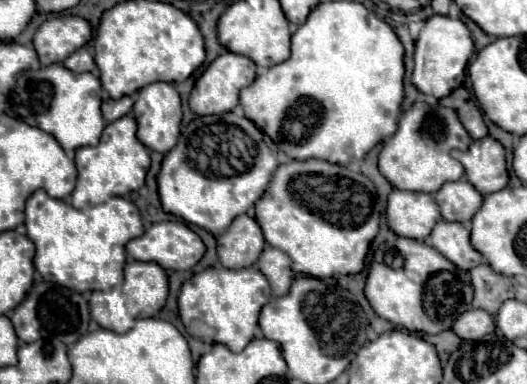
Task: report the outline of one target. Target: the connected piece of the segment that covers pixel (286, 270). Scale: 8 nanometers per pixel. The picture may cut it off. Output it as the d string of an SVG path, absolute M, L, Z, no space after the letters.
M265 246L257 262L257 268L269 280L273 296L285 296L289 292L289 286L293 282L293 270L291 270L291 258L285 252L273 246Z

